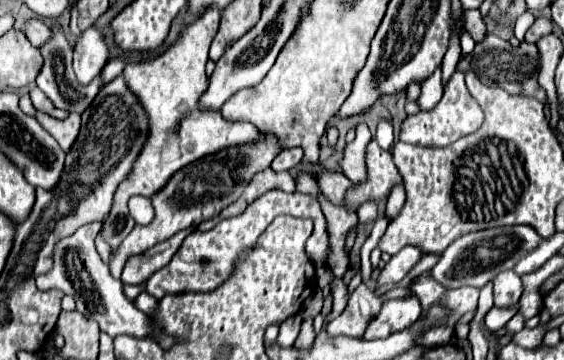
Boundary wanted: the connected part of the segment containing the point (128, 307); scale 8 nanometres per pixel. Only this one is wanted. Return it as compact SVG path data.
M93 223L91 227L81 227L75 231L75 235L61 239L55 245L53 251L53 267L49 273L37 277L37 287L39 289L59 289L67 295L73 295L77 303L77 311L81 311L85 317L95 319L101 327L111 337L117 335L133 335L133 337L143 337L149 335L149 319L145 313L141 313L131 299L127 299L123 291L123 281L113 279L109 273L109 267L101 261L97 249L95 249L95 237L101 229L101 223Z

